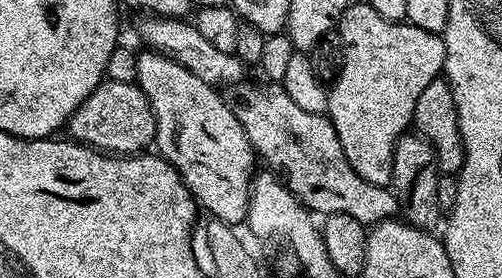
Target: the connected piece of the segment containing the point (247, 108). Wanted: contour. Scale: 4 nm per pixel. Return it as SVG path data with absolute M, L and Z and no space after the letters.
M250 82L229 84L224 91L225 101L232 109L236 121L240 121L244 133L248 133L248 141L253 145L257 158L266 159L265 166L269 170L284 176L286 186L302 202L303 207L322 217L348 213L348 217L356 217L356 221L367 225L383 223L385 219L395 218L399 214L398 198L390 187L364 181L364 177L360 177L360 173L356 173L356 169L348 165L348 157L344 157L344 149L340 149L340 137L336 137L336 129L326 115L300 109L300 105L296 105L296 101L292 101L292 97L288 97L288 93L280 85L257 87Z

